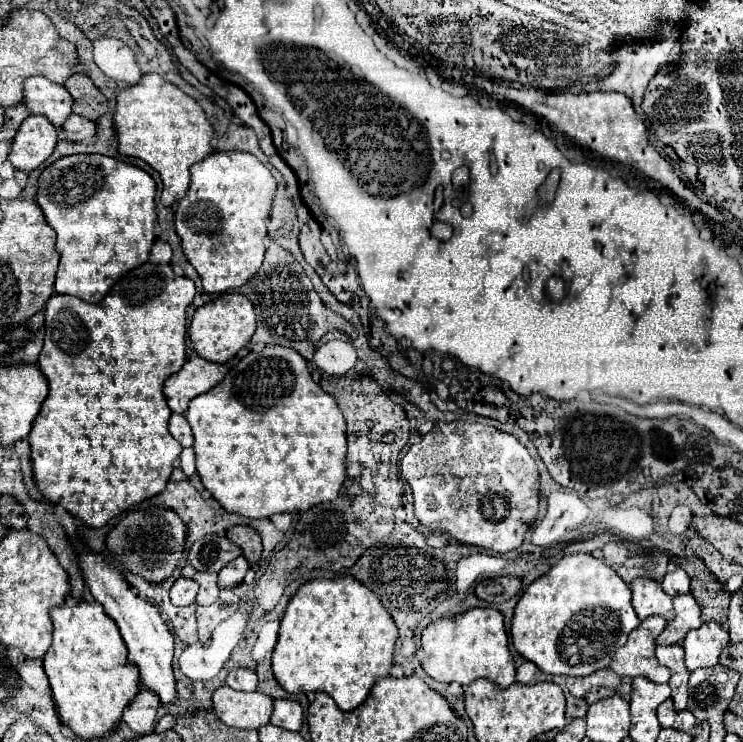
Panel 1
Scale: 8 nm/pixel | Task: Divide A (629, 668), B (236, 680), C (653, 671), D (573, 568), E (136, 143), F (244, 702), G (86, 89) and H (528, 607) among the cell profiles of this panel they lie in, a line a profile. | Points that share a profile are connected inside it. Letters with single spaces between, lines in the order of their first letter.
A C
B
D H
E
F
G

